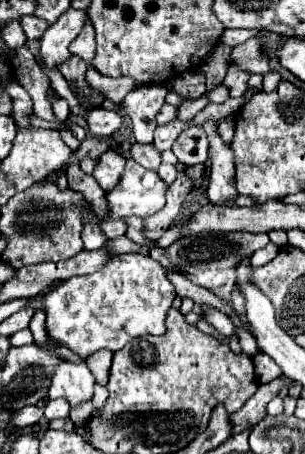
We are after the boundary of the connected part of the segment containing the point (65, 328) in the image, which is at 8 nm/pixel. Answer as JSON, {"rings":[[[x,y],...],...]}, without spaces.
{"rings":[[[144,254],[112,256],[110,262],[94,274],[68,278],[42,296],[46,332],[52,342],[88,360],[102,348],[116,352],[136,336],[162,334],[166,330],[164,318],[174,298],[176,290],[156,260]]]}

